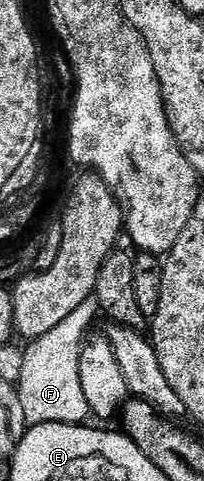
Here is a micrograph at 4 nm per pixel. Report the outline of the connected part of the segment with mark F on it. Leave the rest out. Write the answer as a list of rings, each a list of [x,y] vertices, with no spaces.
[[[93,294],[84,300],[75,311],[56,324],[52,332],[33,339],[23,353],[23,370],[16,383],[18,406],[27,427],[40,424],[64,424],[77,426],[91,417],[88,400],[80,388],[80,352],[87,341],[90,324],[99,317],[99,298]]]

